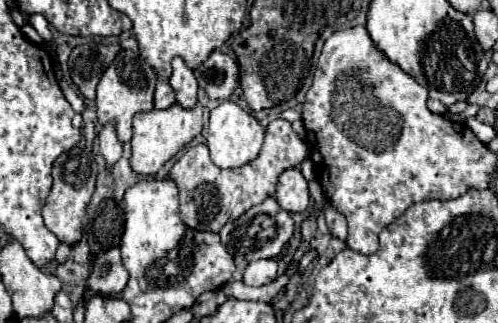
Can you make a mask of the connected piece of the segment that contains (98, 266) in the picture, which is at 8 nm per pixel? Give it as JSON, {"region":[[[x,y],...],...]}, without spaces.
{"region":[[[111,247],[93,257],[87,287],[97,295],[117,297],[127,285],[127,277],[129,273],[123,269],[119,247]]]}

